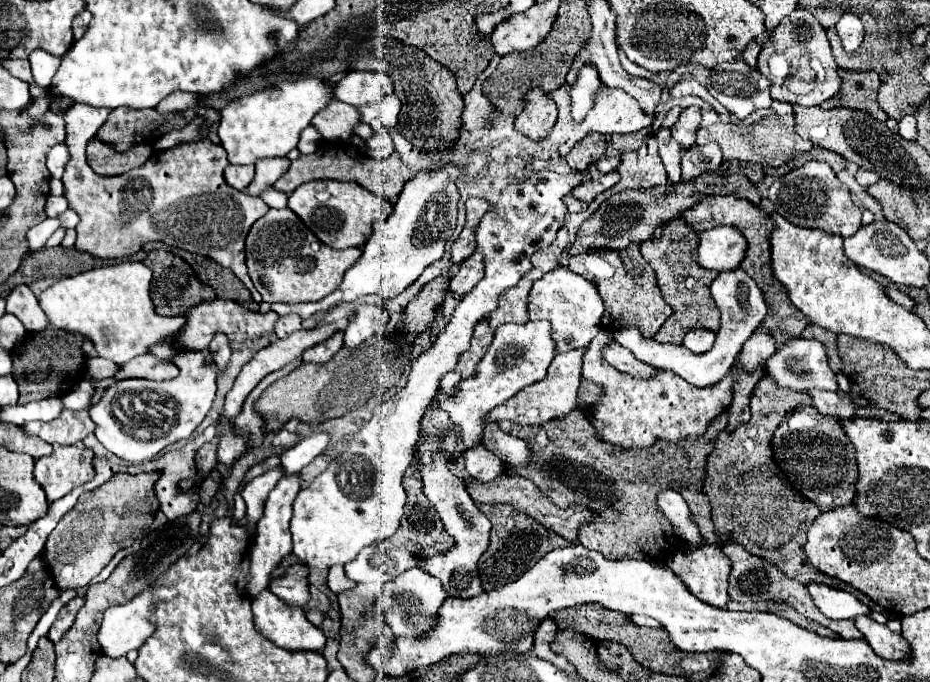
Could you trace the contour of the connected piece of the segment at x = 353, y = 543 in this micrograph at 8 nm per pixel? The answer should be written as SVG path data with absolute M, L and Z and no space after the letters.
M542 169L524 183L508 185L502 191L500 201L480 219L476 243L486 257L486 273L482 281L460 299L446 329L438 335L434 345L412 363L408 385L390 401L380 403L374 409L374 417L356 433L348 449L338 455L308 489L298 493L290 531L294 555L302 563L322 573L338 563L350 563L364 547L392 537L398 531L406 505L402 475L414 461L412 449L418 439L424 407L434 399L434 395L438 395L440 379L456 367L460 353L470 347L476 323L490 315L498 307L498 297L506 289L514 287L522 275L526 275L526 271L532 267L530 255L542 247L548 247L556 239L566 215L562 197L580 183L580 173L558 175L554 171Z

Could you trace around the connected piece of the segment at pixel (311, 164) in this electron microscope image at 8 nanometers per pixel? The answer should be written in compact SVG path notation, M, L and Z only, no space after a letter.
M322 143L314 153L310 155L300 155L296 161L292 161L290 169L274 183L274 187L292 193L298 185L314 181L314 179L342 179L342 181L356 181L362 187L374 191L376 195L380 195L382 199L392 199L400 193L402 185L410 179L410 167L406 167L402 163L402 159L398 159L396 153L392 153L388 159L376 161L372 159L368 153L362 153L360 157L352 157L348 153L348 147L344 143Z

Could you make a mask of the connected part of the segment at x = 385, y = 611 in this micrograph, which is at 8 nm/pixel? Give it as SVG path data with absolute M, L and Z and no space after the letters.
M414 567L386 583L382 593L376 597L376 607L384 615L394 637L410 635L414 639L414 635L422 635L422 631L430 631L430 627L434 627L434 623L438 621L438 609L442 607L446 597L448 593L442 589L438 579Z

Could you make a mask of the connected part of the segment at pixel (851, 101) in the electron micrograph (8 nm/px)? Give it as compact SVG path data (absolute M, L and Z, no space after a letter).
M840 69L838 75L842 77L842 87L838 95L834 95L830 101L822 103L824 109L828 107L850 107L850 109L862 109L876 117L878 121L886 121L888 115L878 107L876 101L876 87L880 87L880 77L874 71L846 71Z

